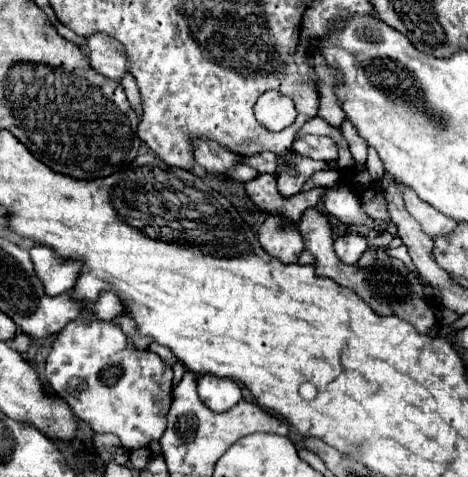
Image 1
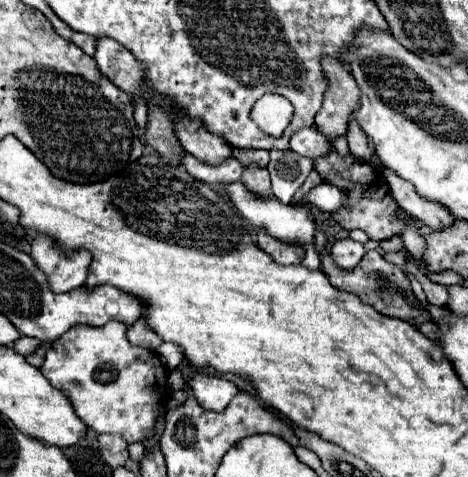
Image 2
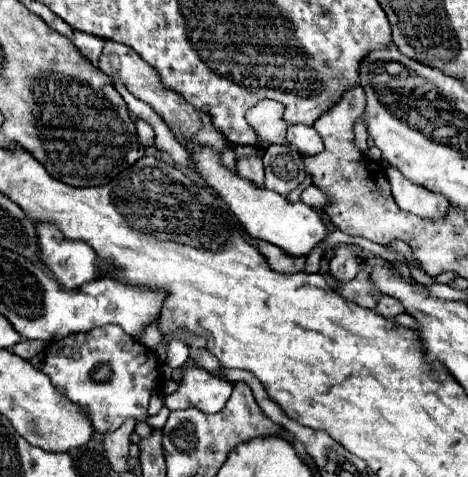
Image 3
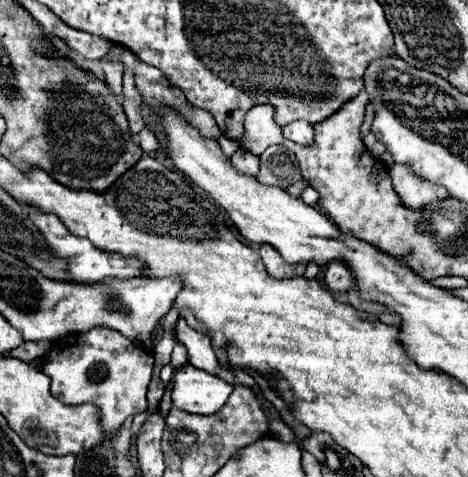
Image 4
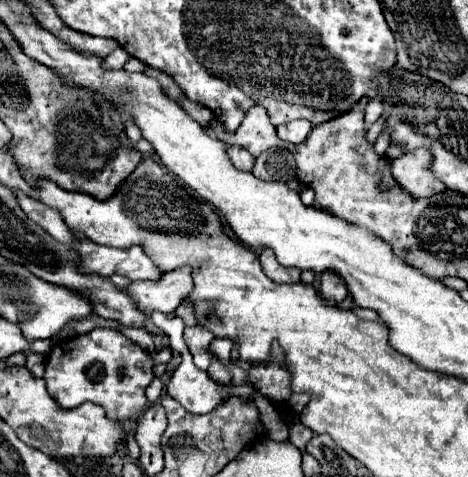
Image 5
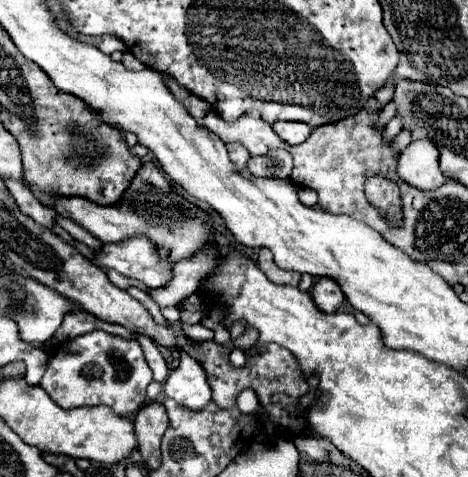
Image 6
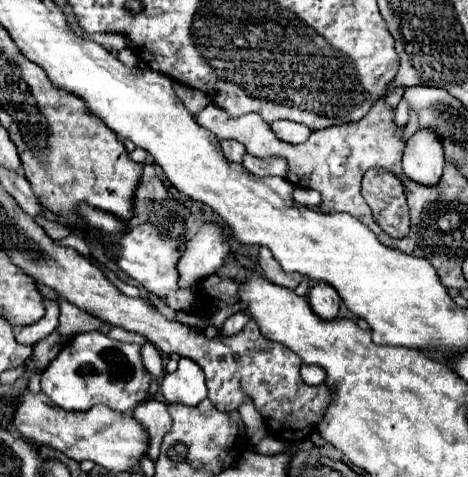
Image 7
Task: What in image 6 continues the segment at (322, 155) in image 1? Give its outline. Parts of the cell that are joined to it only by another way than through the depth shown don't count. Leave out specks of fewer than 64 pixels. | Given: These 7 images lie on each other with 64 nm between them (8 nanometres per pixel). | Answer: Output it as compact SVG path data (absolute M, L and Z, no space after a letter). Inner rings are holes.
M276 122L274 130L282 140L286 140L290 144L304 142L312 132L312 128L308 128L308 124L300 124L300 122Z

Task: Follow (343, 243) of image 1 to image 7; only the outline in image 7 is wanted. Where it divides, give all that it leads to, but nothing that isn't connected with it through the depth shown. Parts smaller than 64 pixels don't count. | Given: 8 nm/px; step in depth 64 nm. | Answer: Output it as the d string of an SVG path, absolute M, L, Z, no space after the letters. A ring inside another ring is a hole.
M316 284L308 294L308 304L320 320L334 320L338 316L340 296L336 296L336 290L328 288L328 284Z

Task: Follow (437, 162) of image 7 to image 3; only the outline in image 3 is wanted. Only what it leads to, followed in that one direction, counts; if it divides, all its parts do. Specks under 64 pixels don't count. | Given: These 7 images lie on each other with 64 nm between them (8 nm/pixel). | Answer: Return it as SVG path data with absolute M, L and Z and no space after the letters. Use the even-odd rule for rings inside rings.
M394 166L386 170L386 176L390 180L394 200L402 210L430 220L444 218L444 212L448 210L448 200L444 198L444 194L414 184Z

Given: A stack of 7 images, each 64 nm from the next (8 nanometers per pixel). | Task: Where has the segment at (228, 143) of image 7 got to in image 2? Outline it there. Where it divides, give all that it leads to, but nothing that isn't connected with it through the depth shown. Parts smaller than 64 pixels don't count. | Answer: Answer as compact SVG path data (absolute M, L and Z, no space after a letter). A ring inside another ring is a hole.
M246 166L244 172L242 172L242 182L256 194L264 196L264 194L272 194L270 190L270 176L268 176L268 170L266 168L260 168L260 166Z

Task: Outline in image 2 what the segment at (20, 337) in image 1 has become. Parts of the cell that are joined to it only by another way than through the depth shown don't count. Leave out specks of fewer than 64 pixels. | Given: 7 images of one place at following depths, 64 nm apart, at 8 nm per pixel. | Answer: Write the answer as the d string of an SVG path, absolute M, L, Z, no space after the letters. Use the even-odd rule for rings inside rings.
M24 336L12 344L12 348L14 348L18 354L22 354L22 356L34 354L34 350L36 350L38 346L40 346L40 340L32 340L32 338L24 338Z

